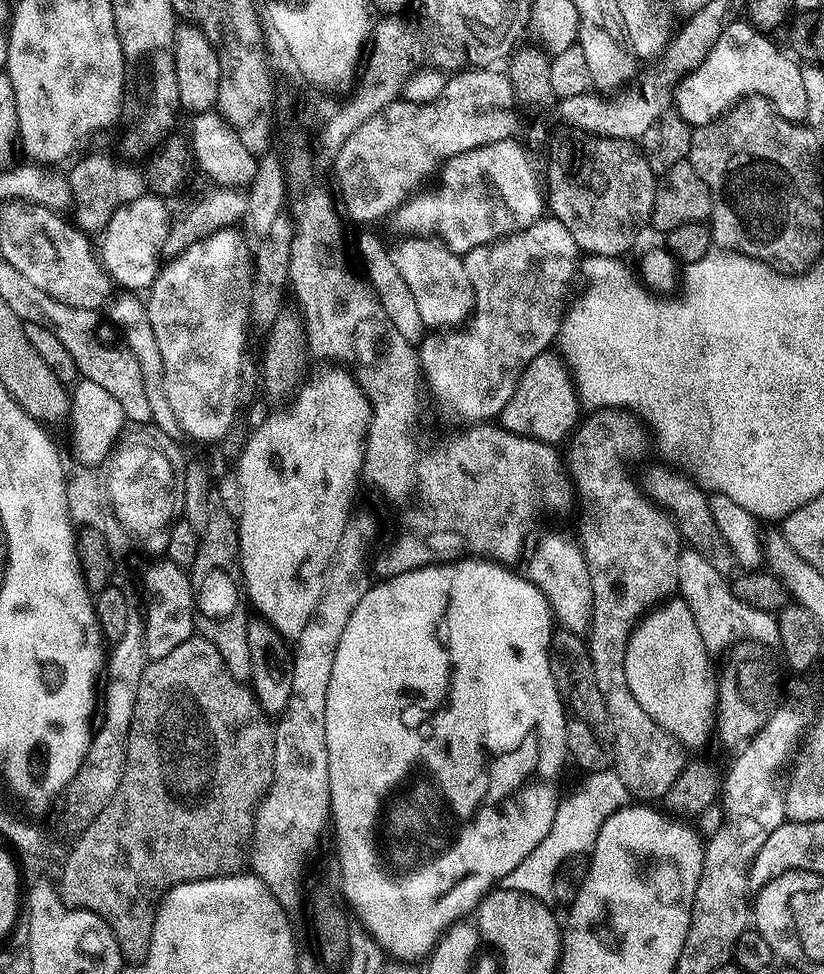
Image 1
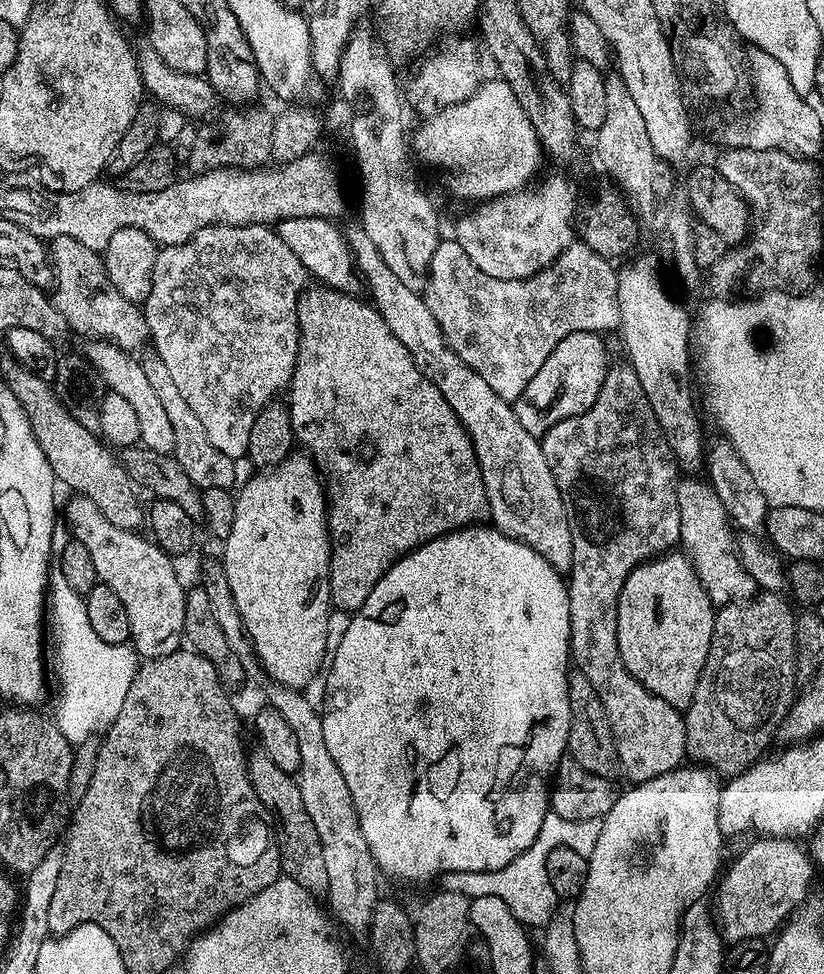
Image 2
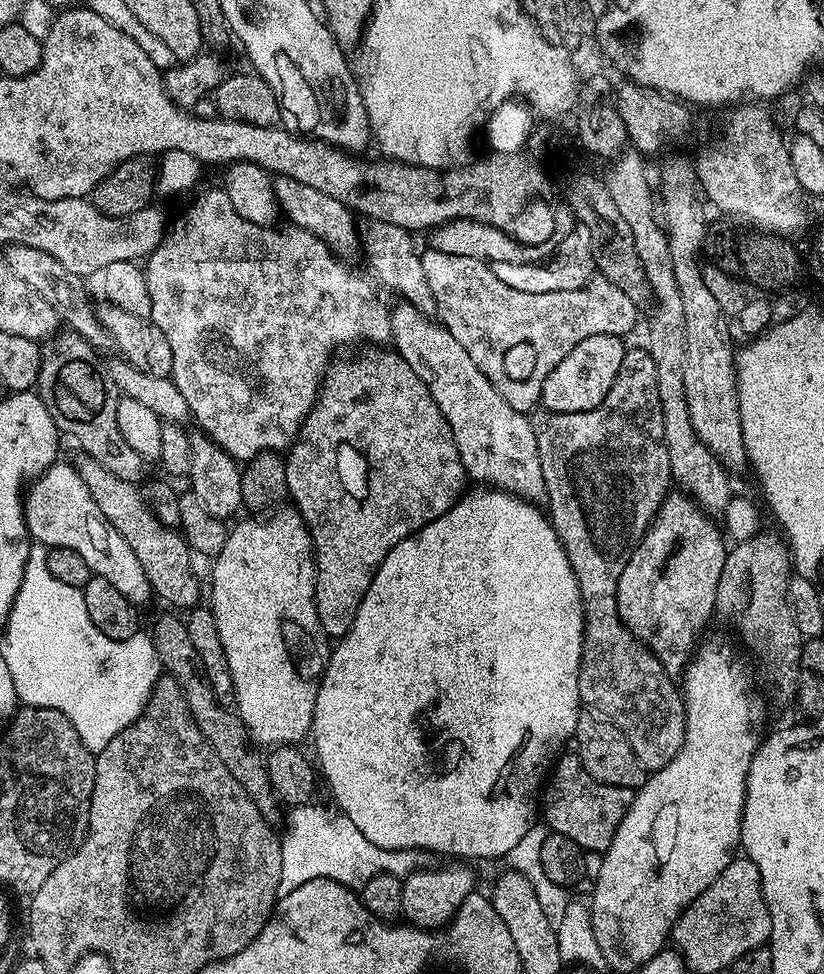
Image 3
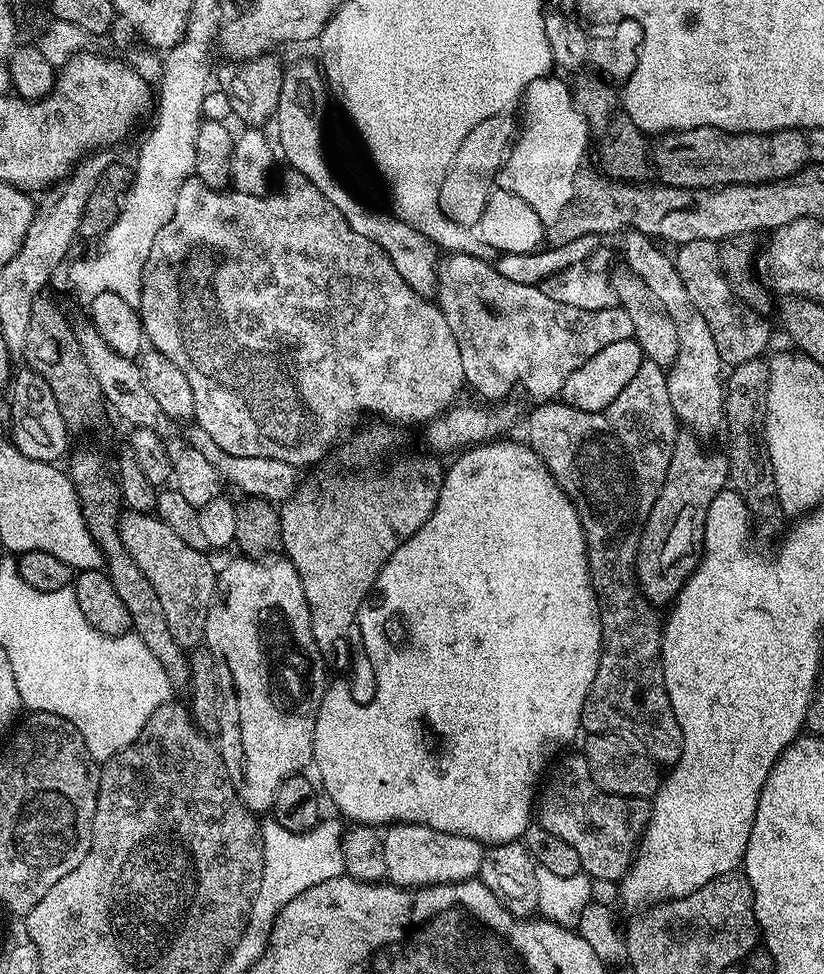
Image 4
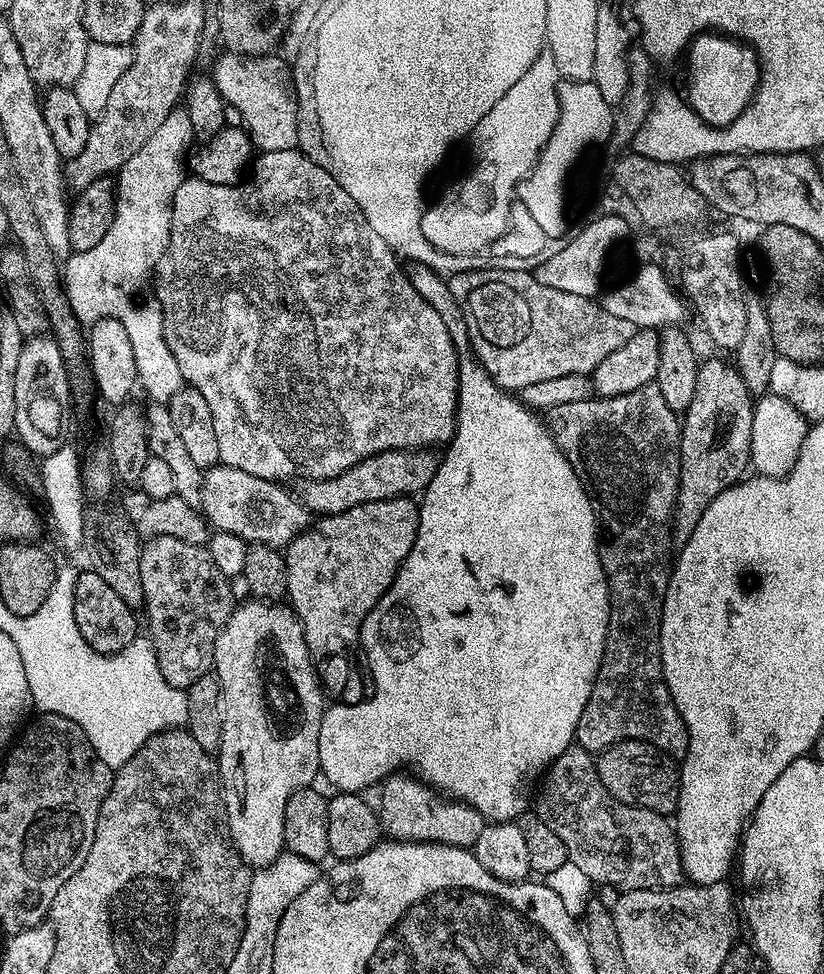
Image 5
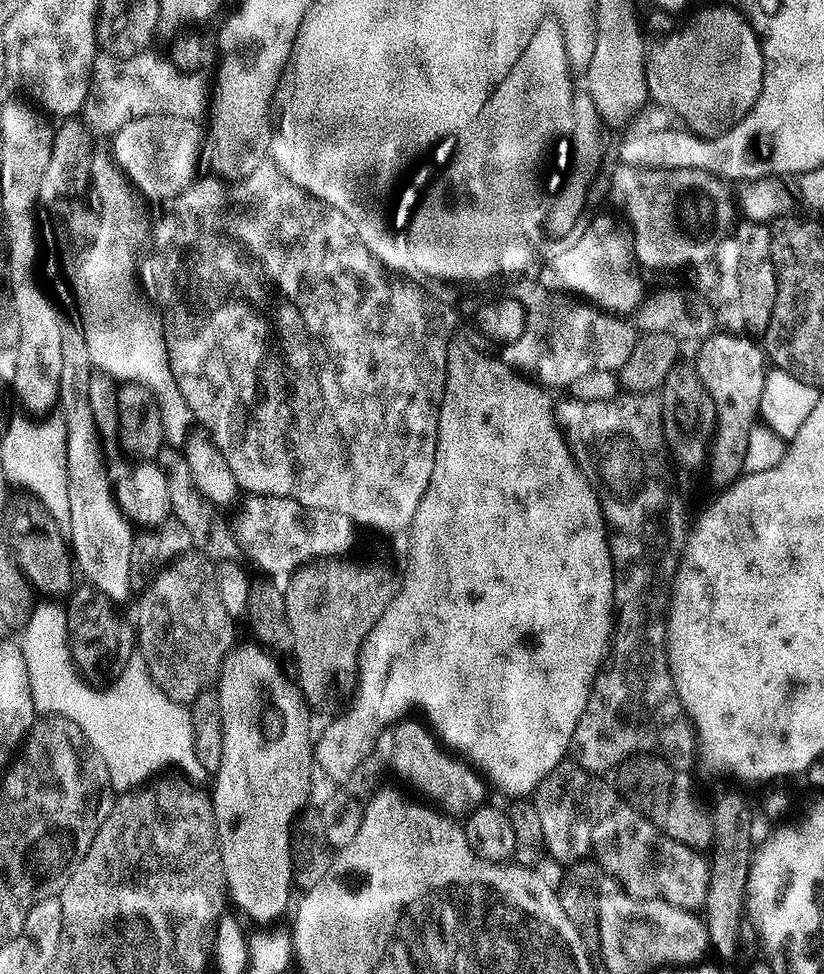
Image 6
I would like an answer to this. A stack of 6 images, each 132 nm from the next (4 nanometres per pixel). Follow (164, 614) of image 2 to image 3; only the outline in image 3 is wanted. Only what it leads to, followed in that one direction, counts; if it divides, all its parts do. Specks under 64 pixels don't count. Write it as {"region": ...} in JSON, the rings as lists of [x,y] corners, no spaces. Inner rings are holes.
{"region":[[[57,462],[42,473],[39,473],[27,485],[24,496],[24,521],[28,527],[28,535],[37,545],[45,549],[69,548],[75,550],[90,566],[93,576],[106,578],[125,598],[134,605],[143,606],[148,599],[153,599],[152,586],[142,570],[142,562],[138,562],[134,550],[110,526],[110,522],[98,510],[98,502],[90,498],[90,490],[86,482],[78,474],[71,463]]]}

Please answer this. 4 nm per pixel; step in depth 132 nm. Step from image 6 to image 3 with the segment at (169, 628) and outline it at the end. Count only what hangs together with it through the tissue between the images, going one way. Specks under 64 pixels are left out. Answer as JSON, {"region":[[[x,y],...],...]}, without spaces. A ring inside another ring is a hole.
{"region":[[[81,455],[81,460],[75,465],[82,482],[86,482],[90,490],[90,498],[98,502],[98,510],[102,510],[104,517],[126,538],[130,550],[142,562],[142,570],[146,570],[146,576],[152,586],[153,593],[161,596],[168,604],[176,608],[191,610],[201,603],[200,584],[201,577],[196,576],[191,568],[193,553],[190,551],[187,540],[176,528],[168,528],[146,506],[139,487],[128,481],[122,481],[110,474],[105,466],[100,465],[94,458]]]}

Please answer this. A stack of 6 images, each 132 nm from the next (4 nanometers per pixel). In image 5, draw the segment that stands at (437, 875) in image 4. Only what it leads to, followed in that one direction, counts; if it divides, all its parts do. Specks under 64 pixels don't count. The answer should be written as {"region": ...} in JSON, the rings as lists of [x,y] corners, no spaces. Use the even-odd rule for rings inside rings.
{"region":[[[411,774],[387,776],[379,785],[380,804],[378,815],[385,837],[393,840],[415,840],[451,844],[454,848],[471,849],[478,842],[486,823],[484,815],[461,800],[453,800],[435,788],[429,788],[423,780]]]}

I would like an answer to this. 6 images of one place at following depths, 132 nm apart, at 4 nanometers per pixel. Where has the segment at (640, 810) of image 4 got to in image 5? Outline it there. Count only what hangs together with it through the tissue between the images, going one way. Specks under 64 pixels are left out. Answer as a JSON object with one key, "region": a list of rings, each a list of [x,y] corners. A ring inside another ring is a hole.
{"region":[[[568,748],[554,763],[548,765],[534,800],[534,811],[542,818],[542,822],[546,822],[546,826],[550,826],[550,830],[554,830],[554,834],[558,834],[558,838],[562,838],[569,861],[578,866],[578,870],[582,870],[582,874],[586,874],[593,885],[609,884],[620,892],[633,892],[651,888],[679,888],[685,883],[680,839],[676,837],[673,821],[654,810],[635,808],[615,800],[598,778],[593,753],[585,748]]]}

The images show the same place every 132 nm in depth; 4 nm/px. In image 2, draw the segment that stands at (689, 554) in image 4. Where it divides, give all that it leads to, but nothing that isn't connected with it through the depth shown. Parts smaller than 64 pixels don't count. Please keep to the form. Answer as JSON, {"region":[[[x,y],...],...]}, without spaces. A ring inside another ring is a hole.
{"region":[[[672,550],[667,554],[661,554],[653,559],[645,560],[626,578],[618,598],[618,650],[622,654],[622,662],[626,666],[626,670],[630,670],[630,674],[634,674],[634,678],[638,678],[638,682],[642,682],[642,686],[646,686],[646,690],[658,694],[658,698],[662,698],[662,702],[670,702],[670,706],[681,710],[687,708],[694,698],[694,686],[698,686],[698,678],[702,674],[702,666],[706,666],[706,654],[710,654],[710,638],[714,630],[716,614],[717,609],[706,594],[706,590],[698,578],[694,566],[689,562],[683,551]]]}

